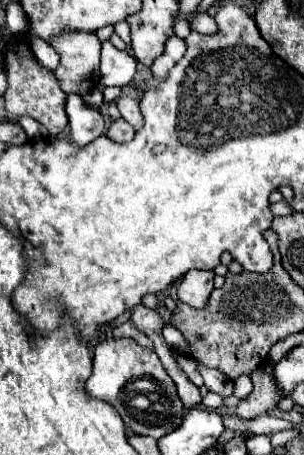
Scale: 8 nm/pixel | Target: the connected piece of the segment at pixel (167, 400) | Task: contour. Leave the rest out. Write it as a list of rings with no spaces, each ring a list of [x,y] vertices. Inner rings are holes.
[[[132,338],[104,340],[96,346],[94,372],[88,378],[86,388],[90,396],[96,396],[112,404],[116,412],[122,416],[126,428],[130,428],[130,432],[134,434],[160,438],[166,432],[178,428],[178,424],[182,424],[184,406],[176,394],[174,382],[166,374],[156,352],[138,346]],[[140,380],[148,380],[148,388],[146,384],[140,384]]]

